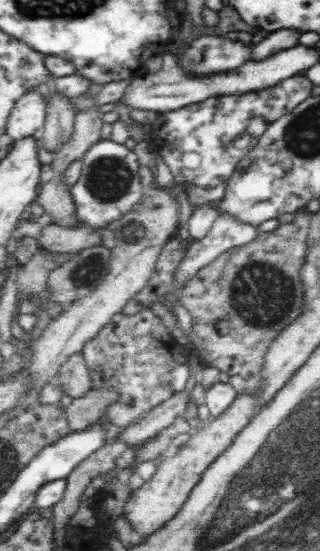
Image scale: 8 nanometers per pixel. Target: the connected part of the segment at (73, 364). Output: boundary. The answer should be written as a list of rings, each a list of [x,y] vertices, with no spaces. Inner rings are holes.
[[[77,355],[63,365],[58,372],[56,381],[65,391],[65,395],[81,398],[88,393],[92,385],[90,375],[87,363],[80,355]]]

